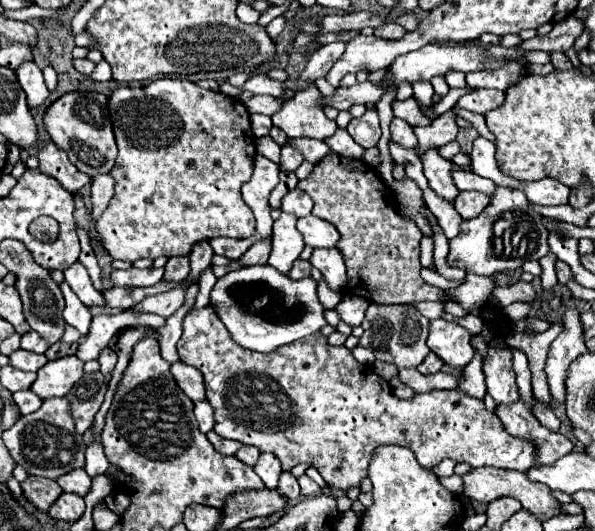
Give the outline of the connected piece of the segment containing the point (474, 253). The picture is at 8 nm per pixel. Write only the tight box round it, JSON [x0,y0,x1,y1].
[447,184,549,276]

